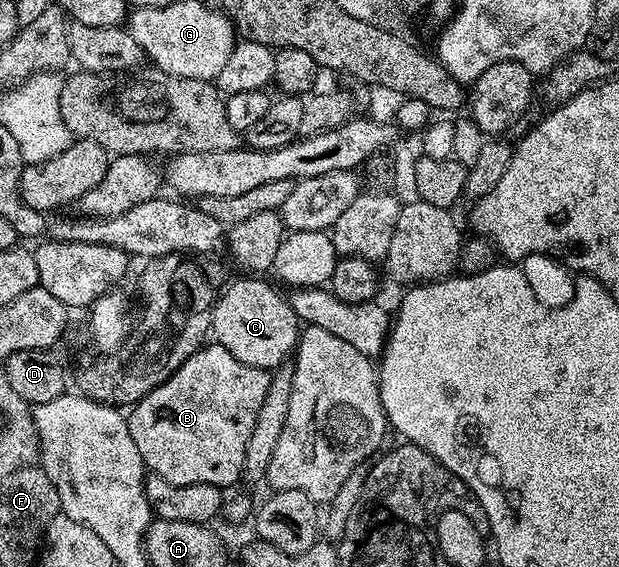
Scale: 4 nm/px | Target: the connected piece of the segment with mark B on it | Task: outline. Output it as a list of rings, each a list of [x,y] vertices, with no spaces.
[[[205,344],[195,350],[178,372],[151,392],[152,418],[156,421],[152,430],[157,439],[148,439],[147,401],[135,403],[127,415],[130,436],[134,436],[145,467],[162,476],[162,480],[170,480],[170,484],[214,484],[227,488],[239,483],[247,445],[271,378],[269,371],[234,360],[218,344]]]

